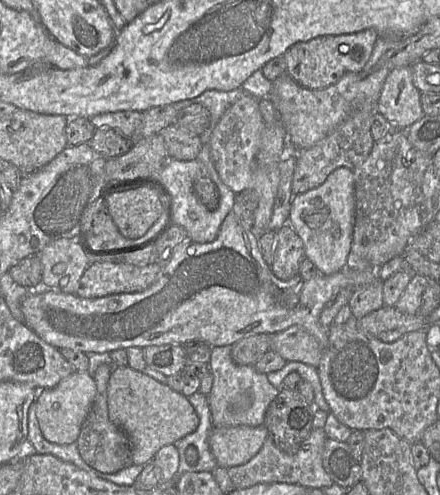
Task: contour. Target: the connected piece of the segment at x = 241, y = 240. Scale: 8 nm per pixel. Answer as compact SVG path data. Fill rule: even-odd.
M231 211L222 222L219 233L214 241L208 243L197 243L191 240L186 240L176 246L169 263L167 263L167 265L162 268L156 281L144 291L136 293L113 294L99 298L81 298L76 294L39 288L31 290L30 293L25 297L21 304L21 311L23 315L23 322L46 343L56 347L59 350L62 348L69 348L73 351L83 352L85 354L90 352L110 353L117 349L128 349L130 347L144 348L148 346L161 346L167 344L183 345L188 341L199 341L201 343L208 344L211 347L227 346L233 345L239 340L248 336L261 333L274 334L281 332L292 325L299 325L303 327L316 339L321 349L324 351L329 344L329 335L328 329L324 328L320 324L319 316L326 303L334 294L343 288L351 288L355 290L374 282L376 279L378 279L377 269L349 270L344 268L341 271L331 275L323 275L319 273L316 277L311 279L304 279L298 274L290 280L281 280L273 274L271 268L263 259L258 245L258 236L256 236L251 230L246 230L243 228L234 212Z

